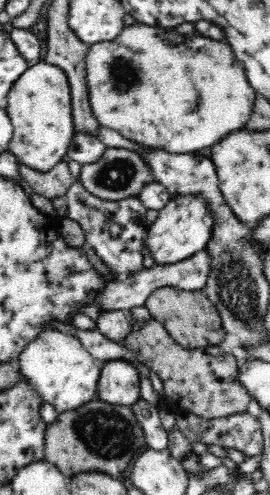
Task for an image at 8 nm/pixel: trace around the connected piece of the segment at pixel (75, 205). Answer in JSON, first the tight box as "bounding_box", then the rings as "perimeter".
{"bounding_box":[65,179,150,279],"perimeter":[[[79,179],[65,193],[65,205],[67,217],[81,225],[87,243],[110,267],[110,271],[118,274],[119,279],[143,269],[143,239],[150,222],[145,218],[148,209],[138,199],[138,196],[125,197],[119,201],[95,197],[83,187]]]}

